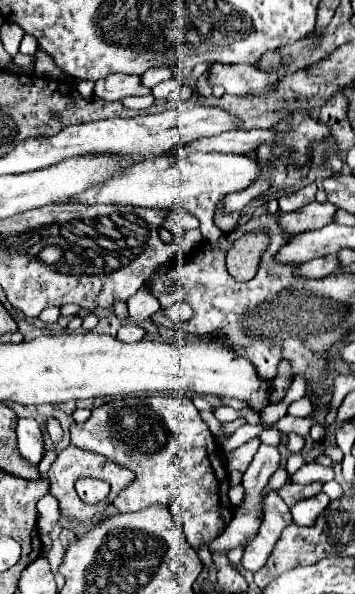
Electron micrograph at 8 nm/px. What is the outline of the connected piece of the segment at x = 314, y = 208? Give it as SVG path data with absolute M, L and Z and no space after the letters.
M329 201L325 203L309 203L303 209L297 209L293 213L279 213L279 223L283 229L293 233L303 231L315 231L335 221L337 207L333 207Z

